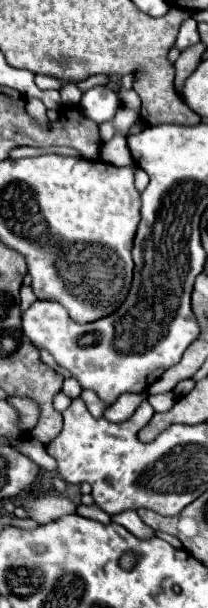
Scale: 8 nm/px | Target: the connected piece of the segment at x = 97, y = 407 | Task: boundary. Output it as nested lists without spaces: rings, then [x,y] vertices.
[[[83,390],[81,398],[85,400],[85,404],[87,404],[87,408],[89,408],[92,416],[95,416],[95,418],[103,418],[103,412],[107,410],[109,405],[105,404],[93,390]]]

